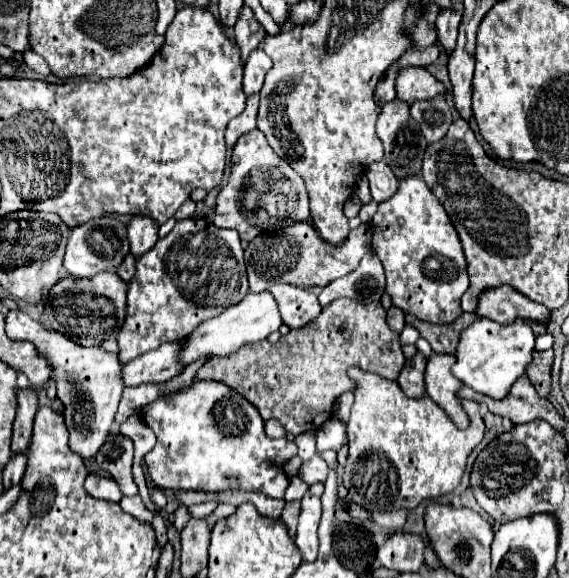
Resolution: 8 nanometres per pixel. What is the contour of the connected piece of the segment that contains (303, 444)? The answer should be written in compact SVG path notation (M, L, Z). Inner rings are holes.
M308 431L296 436L296 446L298 446L298 456L302 460L310 460L316 454L316 432Z

